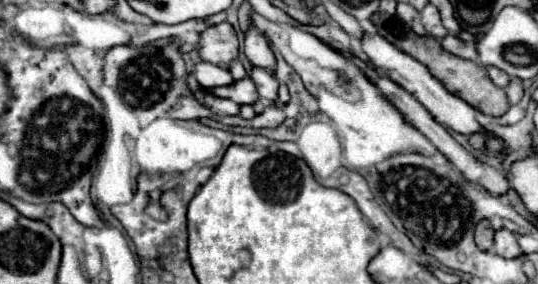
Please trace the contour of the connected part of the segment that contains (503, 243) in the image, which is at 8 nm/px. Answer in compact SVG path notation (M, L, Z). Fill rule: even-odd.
M501 228L495 232L495 242L493 242L493 252L503 256L503 258L517 258L521 256L521 248L517 244L517 238L513 232Z

